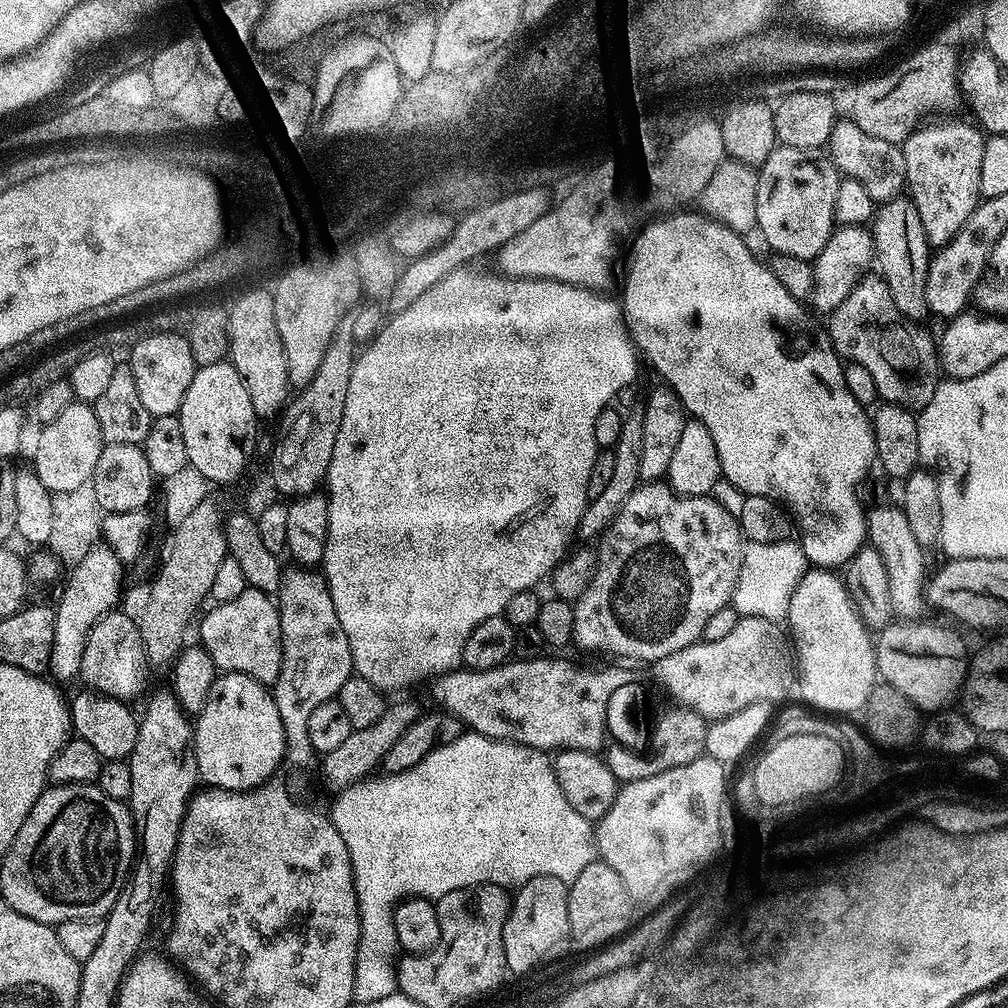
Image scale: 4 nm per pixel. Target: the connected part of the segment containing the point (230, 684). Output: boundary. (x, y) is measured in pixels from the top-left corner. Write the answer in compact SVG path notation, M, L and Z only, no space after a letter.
M225 672L217 675L216 681L210 686L210 690L204 699L204 705L200 712L194 716L194 747L196 749L196 770L199 779L205 785L213 788L225 788L227 792L249 792L253 788L264 783L269 777L276 772L280 766L280 762L284 756L284 731L282 730L282 720L278 718L278 706L274 702L271 691L265 685L259 684L254 678L250 678L246 674L238 674L237 672Z

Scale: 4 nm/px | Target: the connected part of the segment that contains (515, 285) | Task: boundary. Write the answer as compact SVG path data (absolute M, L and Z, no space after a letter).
M461 270L461 271L459 271L459 272L451 272L451 273L450 273L450 274L449 274L449 275L448 275L448 276L447 276L447 277L446 277L446 278L442 278L442 282L438 282L438 286L430 286L430 290L426 290L426 294L422 294L422 298L414 298L414 302L410 302L410 306L406 306L406 307L405 307L405 308L404 308L404 309L403 309L403 310L402 310L402 311L401 311L401 312L398 312L398 313L395 313L395 315L393 315L393 316L392 316L392 317L391 317L391 319L389 319L389 320L388 320L388 321L387 321L387 323L385 323L385 325L384 325L384 327L383 327L383 328L381 328L381 329L380 329L380 332L379 332L379 333L378 333L378 335L377 335L377 336L376 336L376 337L374 337L374 338L373 338L373 340L371 340L371 341L370 341L370 343L368 343L368 344L367 344L367 345L366 345L366 347L365 347L365 348L364 348L364 349L363 349L363 351L361 351L361 352L360 352L360 353L359 353L359 355L357 355L357 356L356 356L356 357L355 357L355 364L354 364L354 366L353 366L353 372L352 372L352 373L351 373L351 374L350 374L350 384L349 384L349 385L348 385L348 387L346 387L346 389L347 389L347 393L346 393L346 402L345 402L345 410L344 410L344 413L343 413L343 414L342 414L342 420L341 420L341 425L340 425L340 426L338 426L338 434L337 434L337 440L336 440L336 441L335 441L335 442L334 442L334 448L333 448L333 456L332 456L332 457L331 457L331 458L330 458L330 462L329 462L329 468L328 468L328 472L327 472L327 475L326 475L326 485L327 485L327 484L328 484L328 488L327 488L327 487L326 487L326 495L327 495L327 497L328 497L328 537L327 537L327 538L326 538L326 550L325 550L325 551L324 551L324 559L323 559L323 561L322 561L322 571L323 571L323 573L324 573L324 579L325 579L325 580L327 580L327 581L328 581L328 589L329 589L329 590L330 590L330 598L334 598L334 610L338 610L338 622L339 622L339 623L340 623L340 625L341 625L341 626L342 626L342 630L343 630L343 631L344 631L344 633L345 633L345 634L346 634L346 638L347 638L347 639L348 639L348 641L349 641L349 642L350 642L350 654L351 654L351 655L352 655L352 666L353 666L353 669L354 669L354 672L355 672L355 675L357 675L357 676L361 676L361 677L362 677L362 678L366 678L366 682L370 682L370 683L371 683L371 684L372 684L372 685L373 685L373 686L374 686L374 687L376 687L376 688L378 688L378 689L381 689L381 690L389 690L389 689L388 689L388 688L400 688L400 687L402 687L402 686L403 686L403 684L416 684L416 683L418 683L418 682L419 682L419 680L420 680L420 676L432 676L432 675L433 675L433 676L432 676L432 677L435 677L435 676L436 676L436 675L437 675L437 674L440 674L440 673L443 673L443 672L444 672L444 671L445 671L445 670L450 670L450 669L453 669L453 668L454 668L454 667L455 667L455 664L454 664L454 662L455 662L455 663L459 663L459 662L460 662L460 661L461 661L461 659L460 659L460 649L461 649L461 647L462 647L462 645L463 645L463 644L464 644L464 643L465 643L465 642L466 642L466 638L468 638L468 637L469 637L469 636L470 636L470 630L474 630L474 626L478 626L478 622L486 622L486 618L494 618L494 617L495 617L495 616L498 616L498 615L501 615L501 613L503 613L503 611L504 611L504 607L505 607L505 606L506 606L506 602L510 602L510 598L514 598L514 594L522 594L522 593L523 593L523 592L527 592L527 591L529 591L529 590L532 590L532 589L535 589L535 588L536 588L536 587L537 587L537 585L536 585L536 583L538 583L538 582L539 582L539 580L540 580L540 579L542 579L542 578L543 578L543 576L544 576L544 579L545 579L545 577L547 577L547 576L548 576L548 575L549 575L549 573L551 573L551 571L552 571L552 569L553 569L553 568L555 568L555 567L556 567L556 565L557 565L557 564L559 564L559 563L560 563L560 561L561 561L561 560L563 560L563 559L564 559L564 557L565 557L565 555L566 555L566 553L567 553L567 552L568 552L568 551L569 551L569 548L568 548L568 543L570 543L570 542L571 542L571 540L572 540L572 535L573 535L573 536L574 536L574 537L575 537L575 536L576 536L576 535L577 535L577 533L579 533L579 531L580 531L580 519L581 519L581 518L582 518L582 514L583 514L583 513L584 513L584 511L585 511L585 510L586 510L586 509L587 509L587 508L588 508L588 506L589 506L589 503L590 503L590 501L589 501L589 498L588 498L588 487L589 487L589 486L590 486L590 470L591 470L591 468L593 468L593 467L594 467L594 458L595 458L595 457L596 457L596 454L597 454L597 451L598 451L598 449L597 449L597 447L596 447L596 443L595 443L595 442L594 442L594 422L598 422L598 414L602 414L602 410L603 410L603 409L604 409L604 408L607 408L607 407L609 407L609 405L611 405L611 404L612 404L612 403L613 403L613 401L615 401L615 398L616 398L616 395L617 395L617 394L618 394L618 390L622 390L622 389L623 389L623 388L627 388L627 387L629 387L629 385L631 385L631 384L632 384L632 383L633 383L633 382L632 382L632 381L631 381L631 380L632 380L632 379L634 379L634 378L635 378L635 376L636 376L636 356L637 356L637 360L638 360L638 349L637 349L637 347L636 347L636 345L635 345L635 344L633 344L633 342L632 342L632 335L630 335L630 334L629 334L629 332L628 332L628 328L627 328L627 327L626 327L626 325L624 325L624 309L623 309L623 307L621 307L621 305L620 305L620 304L619 304L619 303L617 303L617 301L616 301L616 304L615 304L615 302L614 302L614 301L612 301L612 300L611 300L611 298L610 298L610 297L608 297L608 294L601 294L601 293L600 293L600 292L599 292L599 291L596 291L596 290L593 290L593 289L590 289L590 288L579 288L579 287L578 287L578 285L576 285L576 284L567 284L567 283L566 283L566 282L558 282L558 281L557 281L557 280L521 280L521 279L519 279L519 278L505 278L505 277L504 277L504 276L503 276L503 275L500 275L500 274L495 274L495 275L496 275L496 276L483 276L483 274L482 274L482 273L480 273L480 272L468 272L468 271L472 271L472 270Z

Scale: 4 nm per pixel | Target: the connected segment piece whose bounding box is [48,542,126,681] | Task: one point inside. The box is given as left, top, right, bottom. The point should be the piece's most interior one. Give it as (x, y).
(93, 589)

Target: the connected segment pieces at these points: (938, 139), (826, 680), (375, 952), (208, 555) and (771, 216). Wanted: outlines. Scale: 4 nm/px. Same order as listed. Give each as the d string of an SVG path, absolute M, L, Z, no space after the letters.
M975 123L972 124L932 124L929 128L921 126L911 132L902 145L906 162L906 192L918 210L918 218L922 218L922 230L933 249L942 248L952 241L954 234L962 230L962 226L970 218L970 214L974 214L982 199L980 167L986 136Z
M832 570L805 572L794 590L794 598L790 598L786 628L790 633L794 660L798 665L798 692L800 688L801 698L806 703L813 704L816 707L812 707L813 709L824 714L859 713L878 683L876 650L869 629L865 628L861 622L856 607L852 605L852 600L848 597L848 586L843 579Z
M489 736L468 739L461 738L441 748L435 748L430 754L426 754L426 758L422 758L422 762L401 772L372 774L367 778L354 780L347 788L339 789L337 796L340 797L333 802L332 808L330 807L332 825L336 827L338 834L342 834L342 842L346 842L346 850L350 854L354 890L360 911L360 941L356 951L356 973L352 995L355 1002L375 1002L398 991L396 982L398 945L394 934L394 910L400 901L419 898L435 902L441 896L450 894L450 890L477 888L480 884L499 884L501 888L508 890L539 876L558 878L563 884L569 885L574 878L578 878L578 874L582 874L582 870L586 870L586 866L590 866L598 859L593 821L582 818L566 802L566 796L558 786L558 778L554 774L552 760L547 751L527 748L525 744L513 744L507 740L491 740Z
M208 498L199 502L164 540L164 561L160 564L160 573L153 578L148 597L144 600L144 609L138 615L144 649L153 665L171 665L180 649L185 647L184 631L192 619L192 623L197 619L200 603L209 599L218 566L222 566L229 556L222 515L212 502Z
M778 146L766 158L766 162L759 165L756 181L758 182L758 214L756 228L764 235L764 240L773 249L773 253L790 258L802 258L813 261L816 255L826 246L834 231L834 198L838 198L838 186L842 176L836 171L835 164L824 154L809 154L797 148Z

